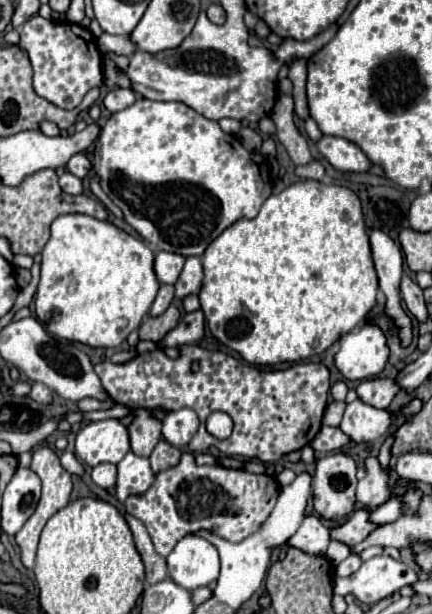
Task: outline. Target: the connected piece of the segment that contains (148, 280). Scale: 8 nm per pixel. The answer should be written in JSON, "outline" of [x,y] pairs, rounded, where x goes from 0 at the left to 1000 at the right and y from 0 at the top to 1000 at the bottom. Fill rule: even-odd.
{"outline":[[[139,350],[120,363],[120,383],[95,410],[93,461],[83,474],[83,516],[102,536],[139,552],[181,555],[208,565],[273,565],[319,536],[333,513],[347,507],[370,458],[352,438],[356,412],[319,389],[273,373],[250,360],[227,360],[208,350]]]}

